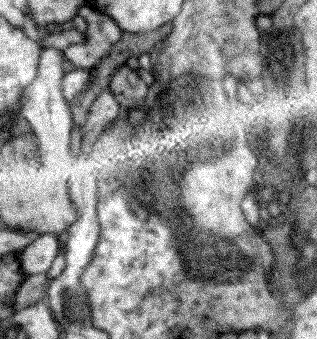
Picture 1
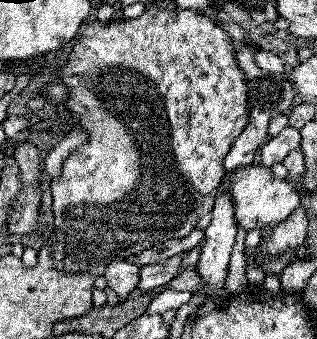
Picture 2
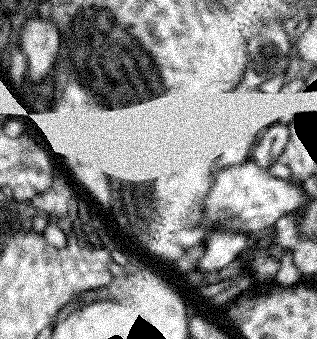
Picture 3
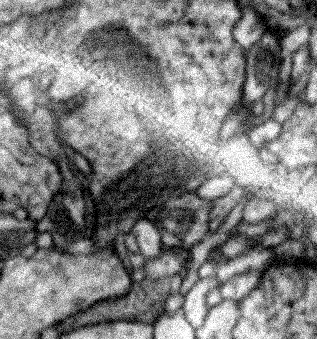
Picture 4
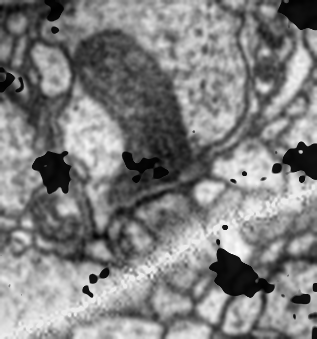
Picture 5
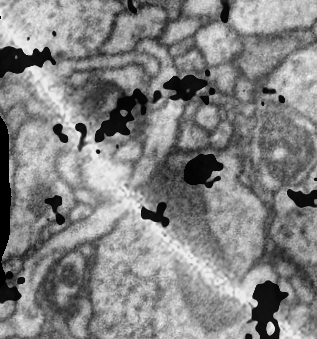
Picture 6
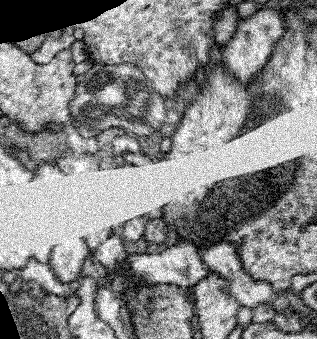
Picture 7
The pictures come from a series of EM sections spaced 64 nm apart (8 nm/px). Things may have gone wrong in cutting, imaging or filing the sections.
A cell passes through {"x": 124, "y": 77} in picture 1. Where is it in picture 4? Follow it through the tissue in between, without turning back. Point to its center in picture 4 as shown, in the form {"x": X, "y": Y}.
{"x": 149, "y": 239}

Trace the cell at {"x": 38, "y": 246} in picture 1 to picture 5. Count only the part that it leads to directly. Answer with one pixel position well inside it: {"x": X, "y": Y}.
{"x": 271, "y": 134}

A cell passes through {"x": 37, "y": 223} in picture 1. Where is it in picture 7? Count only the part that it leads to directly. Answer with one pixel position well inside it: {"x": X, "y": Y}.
{"x": 217, "y": 316}

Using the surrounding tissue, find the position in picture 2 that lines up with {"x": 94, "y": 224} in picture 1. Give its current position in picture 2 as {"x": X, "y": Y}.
{"x": 227, "y": 169}

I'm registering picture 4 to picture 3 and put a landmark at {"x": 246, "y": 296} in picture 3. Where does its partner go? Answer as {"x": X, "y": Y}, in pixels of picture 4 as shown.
{"x": 277, "y": 265}

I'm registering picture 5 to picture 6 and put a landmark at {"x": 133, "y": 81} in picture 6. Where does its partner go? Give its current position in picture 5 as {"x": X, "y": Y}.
{"x": 236, "y": 245}

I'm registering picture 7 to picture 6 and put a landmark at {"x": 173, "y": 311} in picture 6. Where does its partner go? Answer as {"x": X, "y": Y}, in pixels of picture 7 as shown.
{"x": 309, "y": 194}

